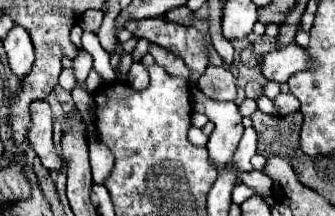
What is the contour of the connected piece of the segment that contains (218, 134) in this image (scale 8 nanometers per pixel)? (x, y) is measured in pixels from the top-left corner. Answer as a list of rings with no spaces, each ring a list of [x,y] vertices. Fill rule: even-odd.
[[[193,87],[191,93],[194,111],[208,115],[208,119],[216,125],[206,147],[210,151],[210,161],[214,161],[214,167],[222,171],[226,163],[232,163],[232,155],[240,143],[244,131],[240,125],[242,115],[234,102],[209,99],[197,87]]]

